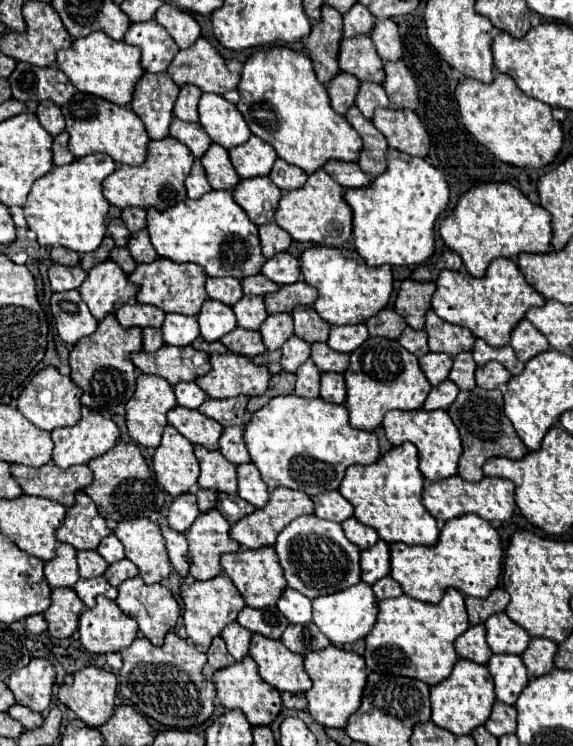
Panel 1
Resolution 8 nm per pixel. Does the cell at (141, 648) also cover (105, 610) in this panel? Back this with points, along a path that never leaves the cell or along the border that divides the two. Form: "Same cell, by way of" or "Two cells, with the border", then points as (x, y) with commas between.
Two cells, with the border (120, 652), (122, 649), (129, 647), (134, 642), (134, 639), (136, 639), (136, 637), (139, 637), (139, 634)

